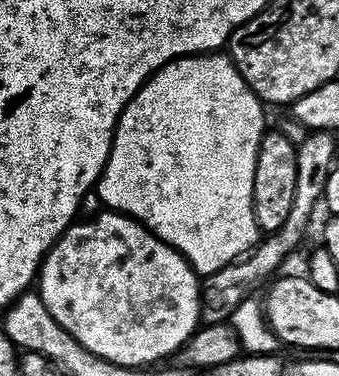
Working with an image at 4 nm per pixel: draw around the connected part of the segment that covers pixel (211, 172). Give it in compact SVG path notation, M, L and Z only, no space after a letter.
M197 54L195 56L179 56L177 60L172 60L169 64L163 64L149 80L144 83L142 87L139 88L136 93L132 96L132 99L129 100L128 105L124 107L124 111L120 113L120 120L116 123L116 130L112 138L112 149L108 151L108 161L104 167L104 172L100 175L99 180L96 181L94 185L95 195L100 195L100 200L105 209L109 211L120 212L125 216L132 216L140 223L147 226L156 237L162 238L168 245L174 249L178 249L184 257L187 258L189 264L192 268L195 269L197 275L207 276L214 274L219 271L222 266L235 263L242 255L250 252L252 248L259 243L261 237L261 231L257 226L257 220L254 218L253 210L253 182L254 182L254 166L257 162L257 152L258 146L260 145L261 138L266 131L266 119L264 116L264 108L262 107L262 102L258 99L255 94L250 90L250 86L242 78L242 74L238 74L238 70L232 65L232 57L227 54Z

